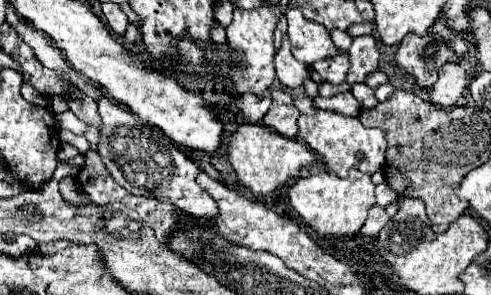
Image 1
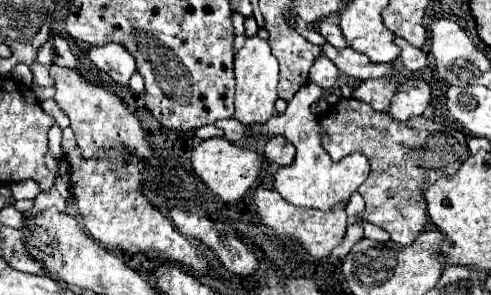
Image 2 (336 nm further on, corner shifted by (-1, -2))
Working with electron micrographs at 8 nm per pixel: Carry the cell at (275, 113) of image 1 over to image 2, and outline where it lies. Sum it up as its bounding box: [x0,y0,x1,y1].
[265,137,295,167]

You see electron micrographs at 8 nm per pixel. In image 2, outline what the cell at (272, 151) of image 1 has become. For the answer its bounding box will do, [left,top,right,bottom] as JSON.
[191,137,263,203]

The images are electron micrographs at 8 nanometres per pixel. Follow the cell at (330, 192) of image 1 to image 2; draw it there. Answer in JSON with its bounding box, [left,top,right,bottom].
[255,187,347,259]

